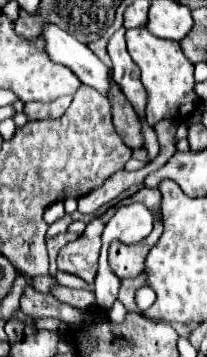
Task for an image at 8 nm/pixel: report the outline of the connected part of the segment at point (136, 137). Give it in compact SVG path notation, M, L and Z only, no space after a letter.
M114 84L114 92L110 92L110 104L112 104L116 132L122 136L124 144L130 146L132 150L144 148L144 136L142 136L138 116L132 106L124 104L124 94L120 92L120 88L116 84Z

